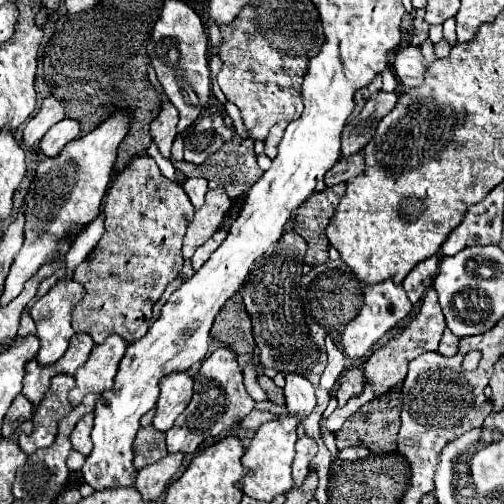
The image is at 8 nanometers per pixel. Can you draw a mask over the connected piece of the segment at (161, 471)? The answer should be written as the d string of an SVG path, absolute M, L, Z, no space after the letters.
M168 453L164 459L138 471L136 489L142 493L142 499L158 499L164 493L168 481L180 469L182 457L182 453Z

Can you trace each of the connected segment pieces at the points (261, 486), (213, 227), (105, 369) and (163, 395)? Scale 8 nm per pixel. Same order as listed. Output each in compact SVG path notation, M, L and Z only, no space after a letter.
M282 415L276 421L264 423L252 437L250 447L242 457L242 465L248 469L246 477L238 481L238 487L244 495L270 503L276 495L288 493L294 485L292 481L292 459L294 459L294 443L296 443L296 415Z
M216 187L206 193L204 207L196 211L194 221L188 225L188 231L184 235L184 247L182 247L184 259L190 259L194 255L194 251L200 245L204 245L218 231L230 205L232 205L232 201L230 201L226 189Z
M110 335L102 345L96 345L92 349L88 361L74 375L76 387L70 391L72 407L76 407L88 393L100 395L102 391L110 389L126 347L128 343L122 337Z
M170 373L160 381L160 395L156 401L156 415L152 425L158 431L168 431L176 417L186 409L192 397L192 377L186 373Z

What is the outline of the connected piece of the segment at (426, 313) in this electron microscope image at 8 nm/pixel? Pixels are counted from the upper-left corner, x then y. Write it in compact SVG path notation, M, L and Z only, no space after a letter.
M428 289L428 293L424 295L422 299L422 307L418 311L418 315L412 319L412 323L408 327L404 327L396 337L392 337L390 341L386 341L380 349L376 349L370 359L364 363L364 373L366 373L366 383L364 383L364 389L360 395L354 395L350 397L350 401L344 405L344 407L338 407L328 419L322 419L320 421L320 429L322 431L330 431L330 433L336 433L344 421L354 415L362 405L366 405L368 401L372 401L374 397L380 397L384 395L386 391L390 391L396 383L404 381L406 377L406 369L408 369L408 363L420 355L424 355L426 351L436 351L438 349L438 341L442 337L446 329L446 323L444 323L444 315L442 315L442 309L438 305L438 299L436 299L436 293L434 289Z

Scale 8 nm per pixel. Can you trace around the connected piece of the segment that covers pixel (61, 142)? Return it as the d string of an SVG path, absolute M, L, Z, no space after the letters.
M62 119L58 121L40 141L40 151L46 153L48 157L56 157L62 147L74 139L80 137L80 123L74 119Z

